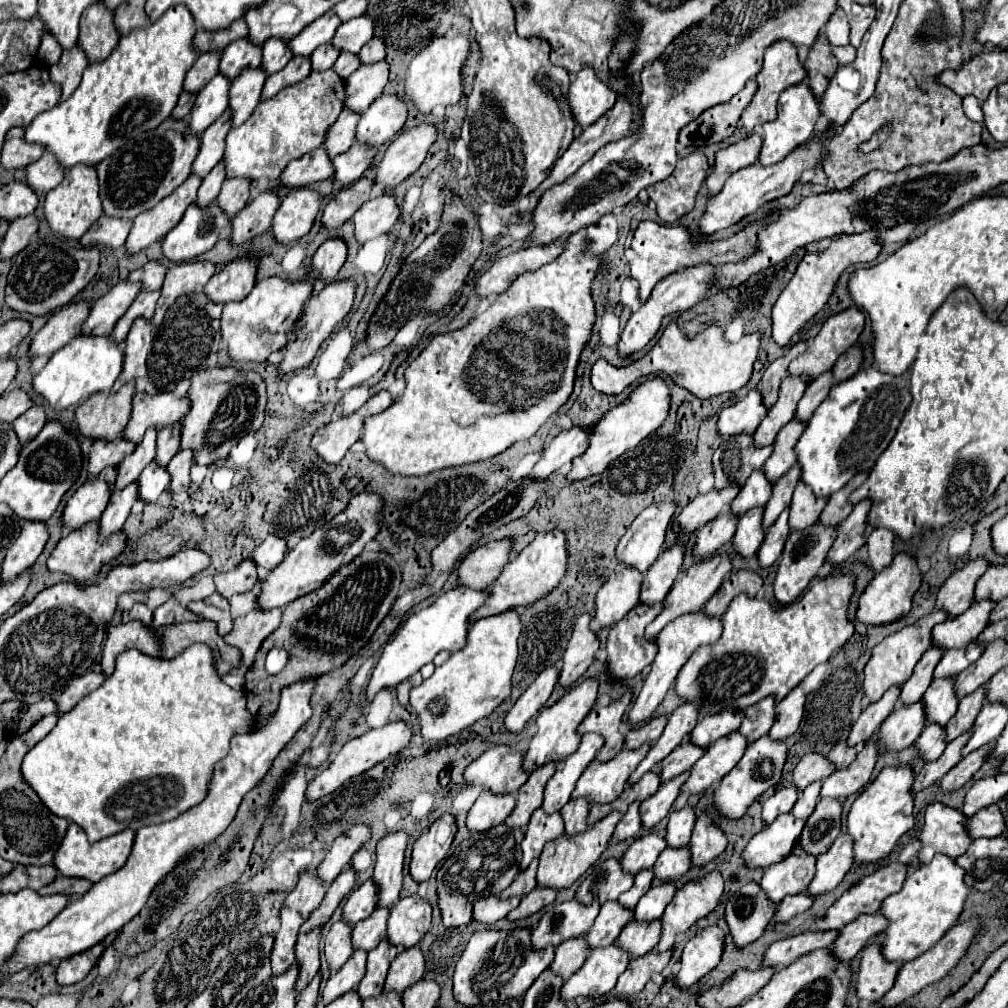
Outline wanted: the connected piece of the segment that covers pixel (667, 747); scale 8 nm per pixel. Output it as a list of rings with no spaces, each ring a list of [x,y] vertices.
[[[693,703],[679,705],[669,715],[669,721],[667,721],[661,737],[653,745],[653,749],[649,749],[649,753],[639,763],[639,767],[631,773],[629,785],[637,783],[647,771],[651,771],[659,761],[663,761],[689,735],[689,731],[693,731],[693,727],[697,725],[697,717],[699,717],[699,711],[697,711],[697,707],[693,707]]]

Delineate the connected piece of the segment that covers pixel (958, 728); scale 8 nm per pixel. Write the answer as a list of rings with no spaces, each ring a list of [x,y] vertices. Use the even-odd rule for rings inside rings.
[[[985,687],[973,691],[973,695],[967,695],[965,699],[959,701],[959,709],[957,713],[949,719],[949,723],[945,725],[945,733],[947,733],[947,743],[957,739],[959,735],[967,733],[969,727],[973,727],[975,717],[983,705],[983,695],[985,695]]]

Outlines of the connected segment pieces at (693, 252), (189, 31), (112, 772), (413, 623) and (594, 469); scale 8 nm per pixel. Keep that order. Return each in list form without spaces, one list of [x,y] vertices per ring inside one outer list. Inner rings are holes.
[[[763,215],[757,221],[751,221],[749,225],[741,227],[737,233],[729,235],[727,239],[717,241],[701,241],[701,237],[695,237],[689,227],[685,225],[661,225],[655,221],[643,221],[639,223],[631,249],[635,251],[635,259],[629,263],[629,273],[633,279],[639,281],[639,297],[641,301],[647,301],[651,295],[655,283],[659,283],[665,275],[689,267],[693,263],[739,263],[751,257],[757,251],[757,235],[761,229],[767,227],[769,215]]]
[[[171,7],[153,25],[121,37],[105,61],[85,69],[81,85],[67,101],[37,115],[37,119],[25,127],[25,141],[47,147],[65,171],[75,165],[97,167],[121,145],[159,127],[171,117],[177,97],[183,91],[185,73],[195,63],[191,47],[193,35],[195,23],[189,9]]]
[[[195,643],[191,645],[187,651],[183,651],[179,657],[175,659],[163,659],[163,657],[151,657],[145,655],[137,649],[129,649],[123,651],[117,657],[117,665],[113,675],[93,693],[89,693],[85,699],[81,699],[81,703],[77,703],[77,707],[73,707],[69,713],[61,715],[57,725],[53,727],[53,731],[41,739],[23,759],[23,775],[25,781],[39,793],[39,797],[43,799],[43,803],[59,817],[65,817],[69,821],[75,821],[77,825],[81,825],[87,831],[89,841],[99,841],[103,837],[111,837],[115,833],[121,833],[123,829],[137,829],[137,827],[145,827],[145,825],[155,825],[155,823],[163,823],[169,819],[175,819],[181,811],[187,811],[189,807],[201,803],[207,793],[209,793],[209,783],[213,779],[213,767],[217,761],[225,759],[225,755],[229,753],[229,741],[233,735],[237,733],[249,733],[251,727],[255,723],[255,717],[247,711],[245,707],[245,695],[243,691],[235,691],[229,685],[225,685],[217,673],[217,663],[213,657],[213,651],[209,645],[205,643]]]
[[[459,585],[447,593],[443,593],[433,605],[413,613],[407,617],[407,621],[403,623],[403,627],[399,629],[399,633],[393,637],[393,641],[385,643],[381,659],[377,663],[377,667],[373,669],[369,687],[367,687],[367,699],[373,699],[375,693],[381,687],[395,687],[399,685],[403,679],[411,677],[413,673],[417,673],[425,663],[433,661],[433,657],[447,649],[447,651],[459,651],[465,647],[467,643],[467,633],[471,627],[471,613],[475,613],[491,595],[491,589],[471,589],[465,585]]]
[[[649,377],[647,381],[639,383],[623,403],[619,403],[609,413],[605,413],[601,417],[601,421],[593,427],[589,449],[581,457],[573,459],[573,469],[567,477],[573,481],[581,481],[585,477],[603,473],[611,461],[615,461],[623,453],[635,449],[643,439],[653,435],[663,425],[663,421],[669,415],[669,405],[671,405],[671,391],[669,391],[665,379]]]

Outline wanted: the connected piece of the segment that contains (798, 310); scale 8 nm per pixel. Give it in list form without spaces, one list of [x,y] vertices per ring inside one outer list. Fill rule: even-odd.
[[[863,231],[863,233],[853,233],[853,235],[843,233],[831,239],[831,245],[823,253],[813,253],[813,255],[807,253],[801,259],[793,279],[789,281],[789,285],[785,287],[785,291],[779,295],[777,303],[773,305],[773,341],[781,347],[787,347],[791,337],[799,333],[803,325],[823,309],[841,271],[853,263],[869,263],[879,253],[881,253],[879,231]]]

